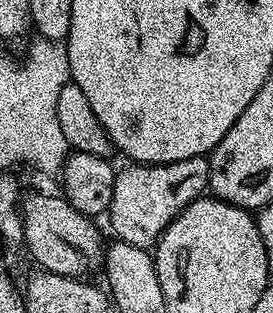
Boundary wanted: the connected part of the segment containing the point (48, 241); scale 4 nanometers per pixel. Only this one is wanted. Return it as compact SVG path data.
M26 190L19 200L21 224L23 225L24 247L29 249L29 255L37 262L36 266L43 271L50 271L56 275L72 275L74 277L88 276L92 267L102 266L106 244L101 243L101 231L96 227L90 216L79 213L79 209L72 207L60 194L40 195L37 191Z

